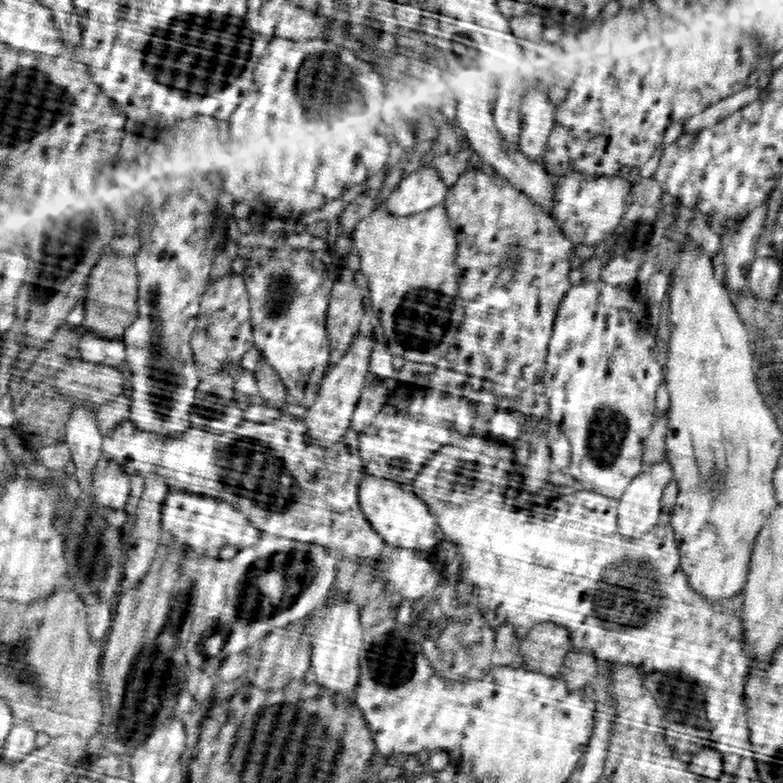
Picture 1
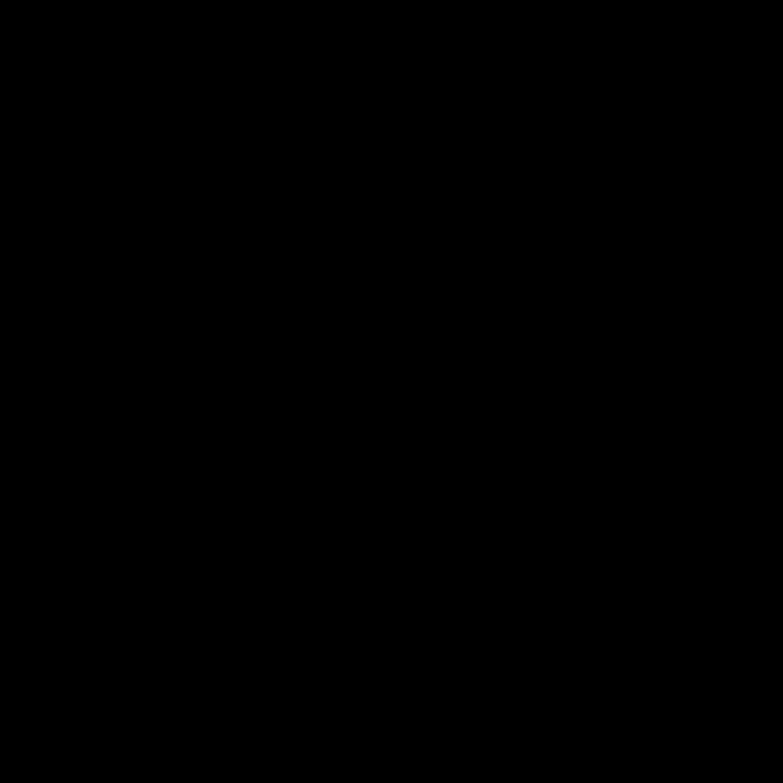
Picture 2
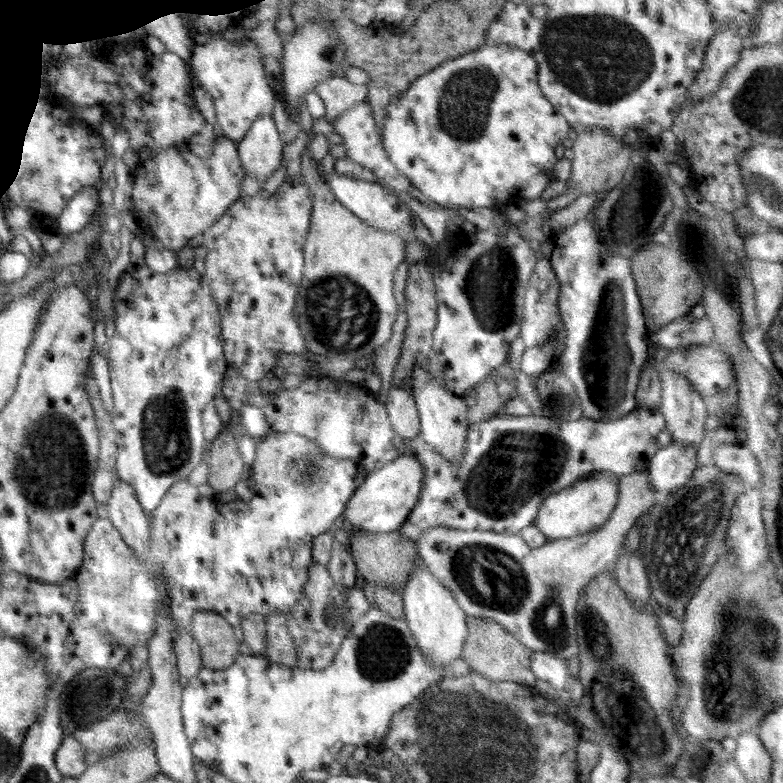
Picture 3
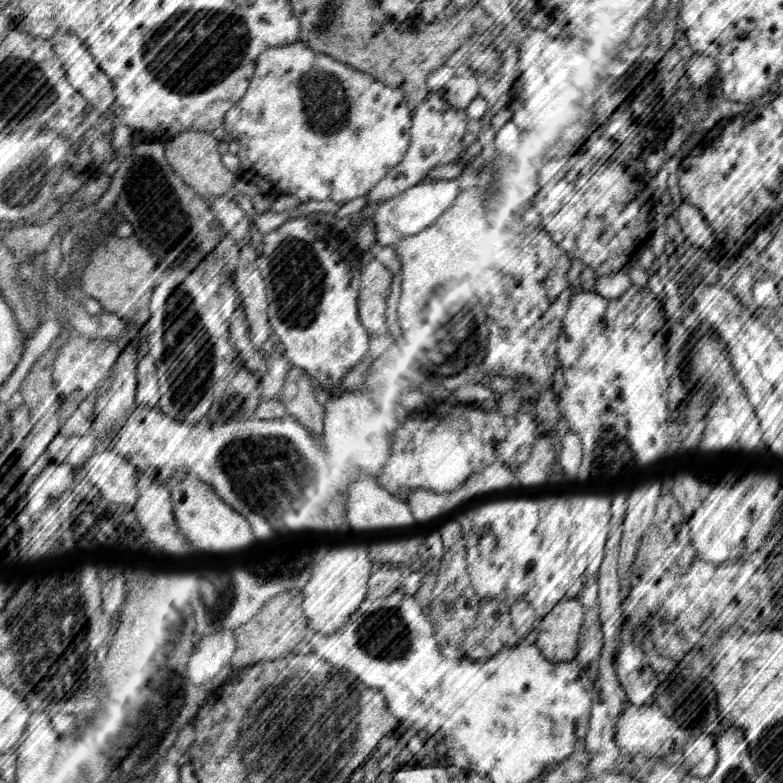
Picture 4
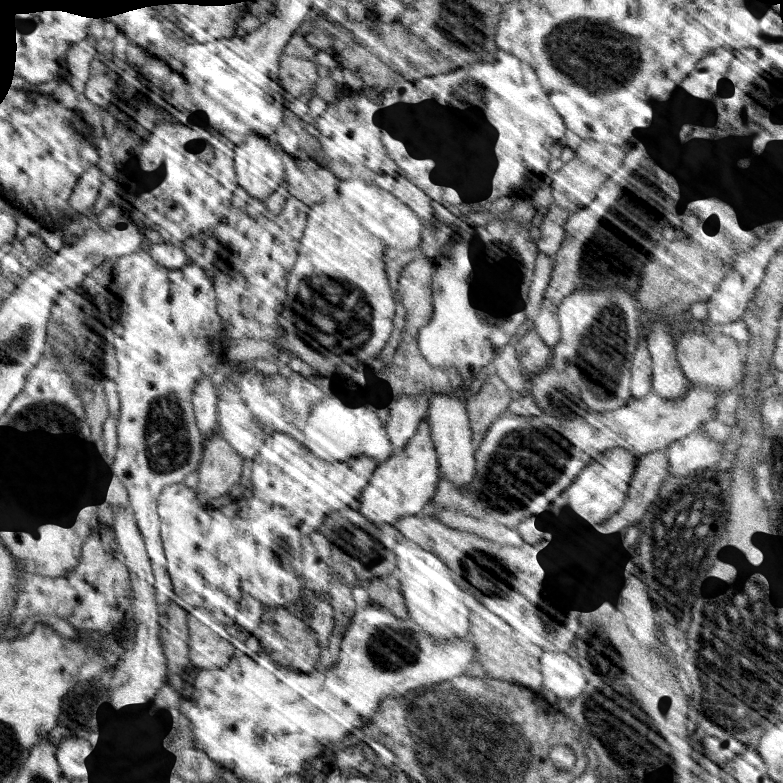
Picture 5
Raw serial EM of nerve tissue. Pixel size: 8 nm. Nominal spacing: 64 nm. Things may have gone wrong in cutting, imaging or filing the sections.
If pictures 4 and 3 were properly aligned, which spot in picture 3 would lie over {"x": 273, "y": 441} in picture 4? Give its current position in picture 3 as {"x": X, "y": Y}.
{"x": 519, "y": 434}

